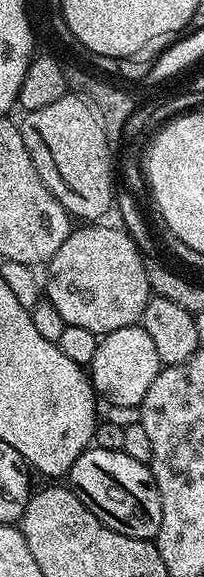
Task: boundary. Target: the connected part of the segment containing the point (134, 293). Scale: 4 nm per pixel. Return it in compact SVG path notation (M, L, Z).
M91 222L86 226L79 226L83 228L76 227L69 234L69 238L65 238L65 242L61 242L61 250L57 250L57 254L53 254L53 258L48 260L45 265L45 271L47 271L47 280L45 276L45 298L53 305L54 309L57 310L57 314L61 314L61 318L69 326L82 326L84 330L89 330L96 334L106 334L113 330L136 327L136 325L142 321L145 306L151 301L153 295L151 287L149 286L149 278L145 274L145 256L139 245L132 240L129 233L122 227L106 228L105 225L106 223L103 222Z

